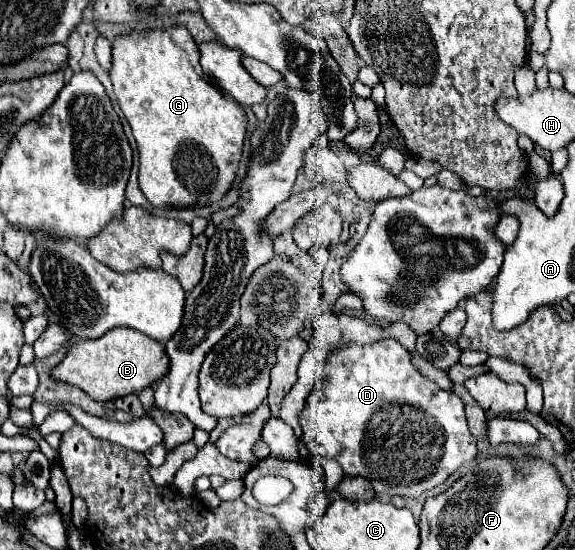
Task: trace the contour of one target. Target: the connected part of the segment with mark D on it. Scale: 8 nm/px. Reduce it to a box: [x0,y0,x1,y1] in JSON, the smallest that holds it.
[299,338,477,498]

